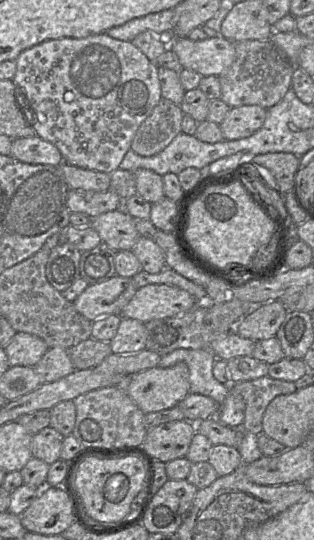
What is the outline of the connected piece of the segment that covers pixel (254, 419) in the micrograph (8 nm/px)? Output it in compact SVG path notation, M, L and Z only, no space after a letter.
M268 375L233 383L229 387L230 393L239 393L245 402L242 429L256 435L263 433L263 415L269 403L278 395L290 394L296 390L294 382L274 379Z

